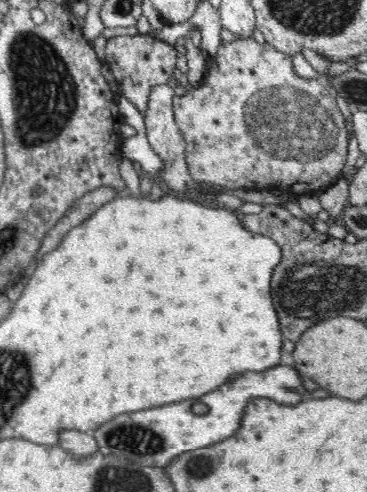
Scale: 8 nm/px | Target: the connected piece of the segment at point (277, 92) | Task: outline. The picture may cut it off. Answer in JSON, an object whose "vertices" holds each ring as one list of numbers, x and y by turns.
{"vertices":[[256,40,254,42,234,42,234,44,220,44,216,56,210,58,210,68,208,70,208,80,206,84,198,90,194,88,194,92,186,92,184,98,176,96,174,98,174,112,176,112,176,124,182,132,182,138,186,142,186,162,190,168,192,178,198,184,210,184,214,186,216,192,228,192,228,190,268,190,268,192,286,192,288,196,314,196,324,192,326,188,330,188,332,184,336,184,336,180,342,176,346,158,348,158,348,130,344,128,344,118,342,112,336,104,336,98,332,98,330,88,326,88,322,82,318,80,304,80,296,74,294,64,292,64,292,56,282,54,280,50,274,50,272,46,260,46]]}

